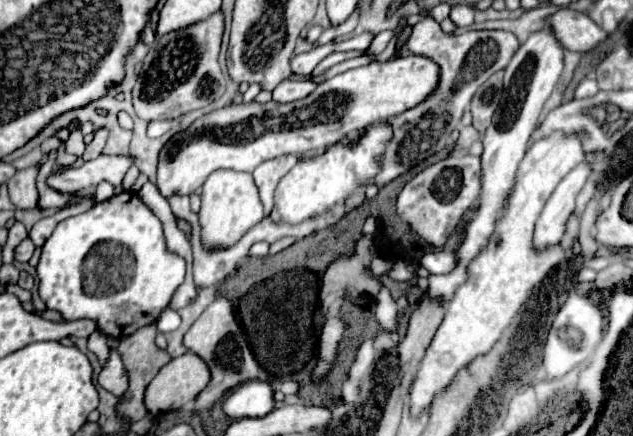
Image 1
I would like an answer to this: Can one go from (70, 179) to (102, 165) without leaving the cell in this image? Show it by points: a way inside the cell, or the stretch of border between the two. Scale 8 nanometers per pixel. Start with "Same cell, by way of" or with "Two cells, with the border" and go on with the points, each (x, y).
Same cell, by way of (84, 168)

